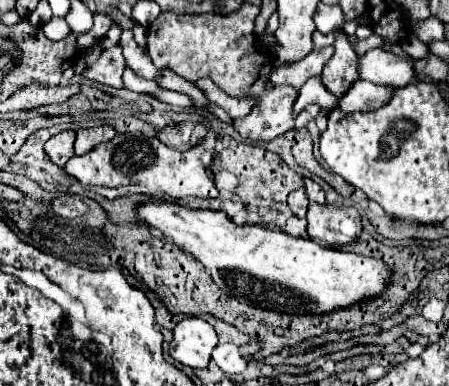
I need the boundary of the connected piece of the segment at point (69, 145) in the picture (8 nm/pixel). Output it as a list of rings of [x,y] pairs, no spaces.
[[[75,131],[57,133],[45,143],[45,153],[55,165],[63,167],[73,157],[73,141],[75,141]]]

